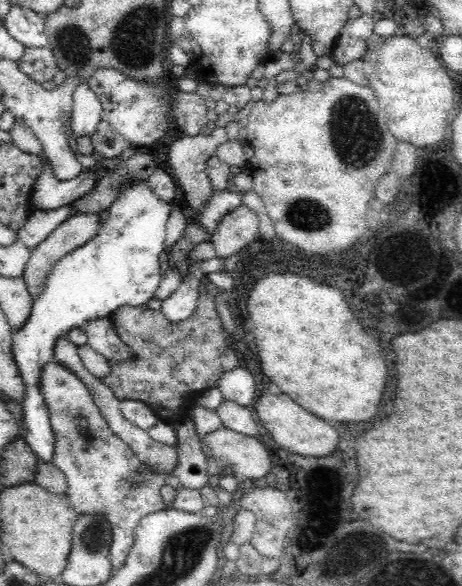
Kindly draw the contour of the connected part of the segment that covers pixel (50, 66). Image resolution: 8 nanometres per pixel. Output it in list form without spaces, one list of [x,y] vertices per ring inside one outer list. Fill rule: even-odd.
[[[48,47],[26,49],[20,61],[18,69],[32,82],[42,85],[53,80],[57,68],[55,58]]]

